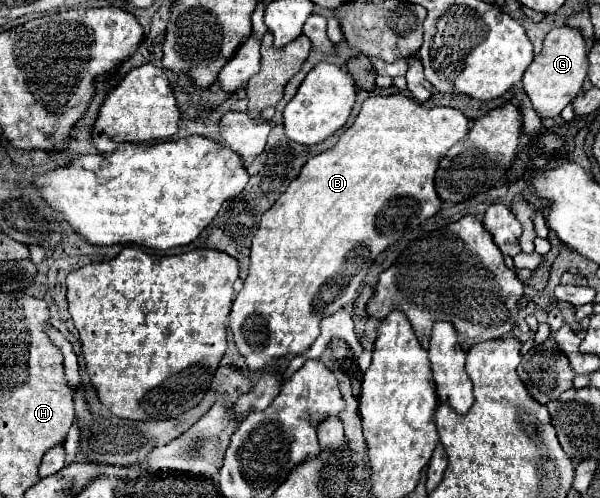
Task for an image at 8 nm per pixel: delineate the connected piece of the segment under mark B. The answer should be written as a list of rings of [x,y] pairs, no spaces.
[[[401,93],[395,95],[373,95],[369,99],[365,99],[355,123],[339,137],[337,145],[333,149],[327,149],[315,157],[311,157],[301,173],[297,175],[297,179],[287,187],[287,191],[277,199],[277,203],[273,203],[261,217],[259,229],[251,241],[251,265],[249,265],[249,275],[243,283],[243,289],[237,293],[235,301],[233,301],[233,309],[229,315],[229,331],[233,333],[233,341],[239,349],[239,353],[245,357],[247,369],[249,371],[259,371],[267,365],[271,365],[273,361],[289,355],[289,353],[305,353],[309,349],[309,345],[319,337],[319,329],[321,329],[321,321],[327,315],[337,313],[341,307],[345,307],[347,303],[355,303],[355,299],[359,297],[359,289],[367,277],[369,267],[373,265],[373,261],[377,259],[377,255],[381,255],[389,245],[393,245],[395,241],[399,241],[405,233],[409,233],[411,229],[415,229],[417,225],[421,225],[425,219],[437,215],[441,211],[441,197],[435,191],[435,173],[439,167],[439,159],[445,155],[445,151],[449,151],[457,141],[461,141],[471,129],[471,119],[467,119],[459,109],[453,107],[425,107],[423,103],[405,97]]]

